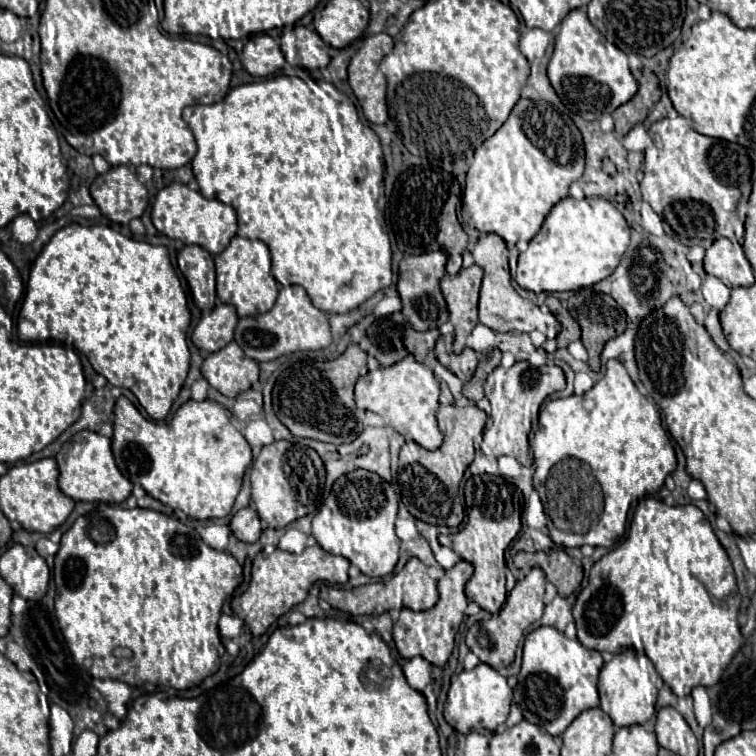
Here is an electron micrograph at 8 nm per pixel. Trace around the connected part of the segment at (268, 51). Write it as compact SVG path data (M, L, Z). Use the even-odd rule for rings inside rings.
M254 35L242 49L240 61L244 69L254 77L270 77L284 65L280 45L270 35Z

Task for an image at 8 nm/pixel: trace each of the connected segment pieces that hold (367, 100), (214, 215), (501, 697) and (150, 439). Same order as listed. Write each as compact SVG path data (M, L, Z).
M376 33L364 39L364 45L356 51L348 65L348 83L364 111L364 117L370 123L384 123L388 119L388 109L386 109L386 77L378 69L380 61L384 55L388 55L394 47L394 39L388 33Z
M172 183L156 195L152 205L152 223L170 239L180 239L186 245L200 245L210 255L224 251L238 231L236 211L230 205L216 199L206 199L200 191L192 191L184 183Z
M480 663L470 671L462 671L450 685L448 699L444 705L444 719L448 721L450 727L454 727L458 733L464 735L472 731L494 733L506 721L512 701L513 689L506 683L506 677L502 677L490 665Z
M120 397L114 415L112 451L124 477L142 485L160 503L180 509L192 519L216 519L232 511L244 473L252 463L252 451L220 403L190 399L170 423L154 423L126 397Z

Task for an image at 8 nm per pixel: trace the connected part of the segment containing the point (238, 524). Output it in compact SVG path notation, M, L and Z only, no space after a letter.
M244 507L244 509L240 509L240 511L232 517L230 529L232 529L232 533L234 533L240 541L256 543L258 537L260 537L260 533L262 533L262 523L260 523L258 513L256 513L252 507Z

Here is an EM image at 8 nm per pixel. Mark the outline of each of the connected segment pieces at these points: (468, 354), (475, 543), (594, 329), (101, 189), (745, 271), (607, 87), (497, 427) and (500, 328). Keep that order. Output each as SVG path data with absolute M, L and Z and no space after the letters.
M466 347L460 355L454 355L454 353L450 355L450 365L448 365L448 369L466 383L466 381L470 381L470 377L474 375L476 365L478 365L476 351L472 351L472 349Z
M474 475L466 481L464 487L464 497L466 497L466 509L468 509L468 525L460 533L452 535L446 534L446 526L430 525L423 521L416 520L418 532L428 541L424 531L432 527L436 531L436 540L443 546L452 546L454 553L472 563L474 572L470 581L466 583L466 597L474 603L478 603L484 611L496 615L500 607L506 601L506 571L504 554L511 541L520 531L520 507L518 503L514 505L514 491L512 485L498 475Z
M586 287L586 289L580 289L576 291L570 299L568 299L568 309L570 309L570 315L580 323L582 327L582 343L588 351L588 363L590 363L590 369L592 371L600 371L600 353L606 345L606 341L610 341L612 337L624 333L626 329L626 313L622 311L622 307L610 297L610 295L604 295L604 293L596 293L594 289Z
M124 165L112 167L108 173L98 175L90 185L90 195L102 215L120 225L140 217L150 201L146 187Z
M718 237L718 241L706 249L704 271L728 287L750 287L754 283L754 271L742 249L738 251L726 237Z
M574 9L564 17L560 33L556 35L552 59L548 63L548 79L562 103L586 121L594 121L604 113L616 111L638 91L638 83L630 73L626 53L598 33L598 29L588 21L584 9Z
M528 361L514 363L510 369L496 367L486 381L486 397L492 405L492 428L483 434L483 442L480 450L486 456L500 457L500 455L512 455L522 465L530 467L532 457L528 447L528 433L532 419L538 415L538 409L542 401L566 387L566 379L560 367L544 365L540 369L532 367Z
M488 233L482 235L474 247L474 261L484 269L484 281L482 281L482 291L479 294L478 301L478 318L479 322L492 331L506 333L506 331L532 331L544 325L542 315L538 313L540 309L528 301L522 299L516 289L512 287L510 279L510 269L508 269L508 249L502 237Z

